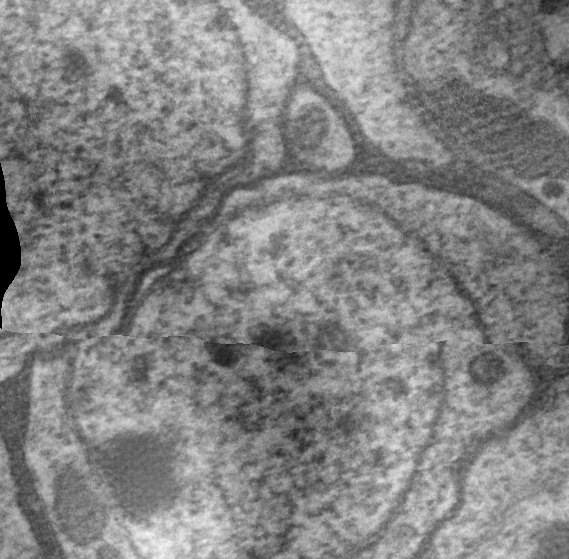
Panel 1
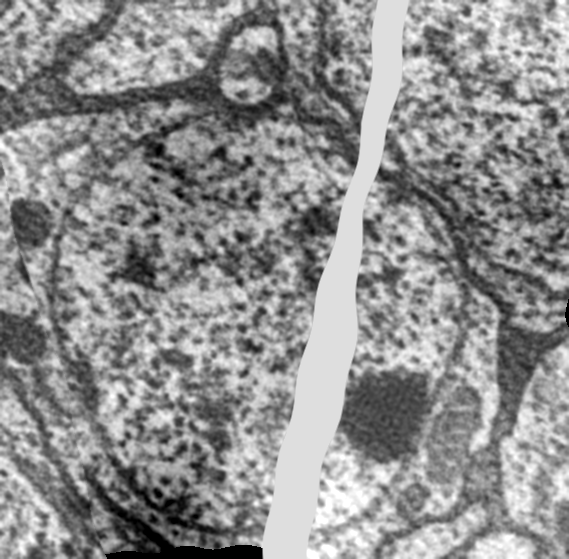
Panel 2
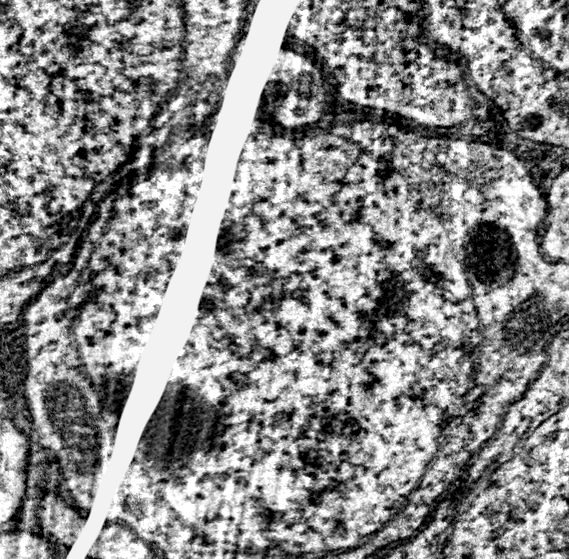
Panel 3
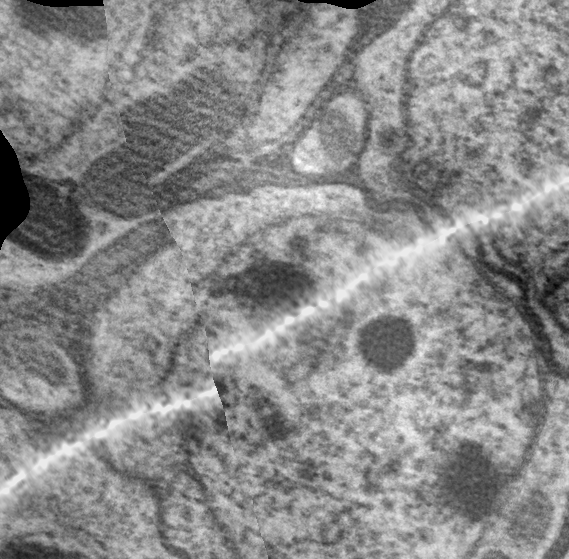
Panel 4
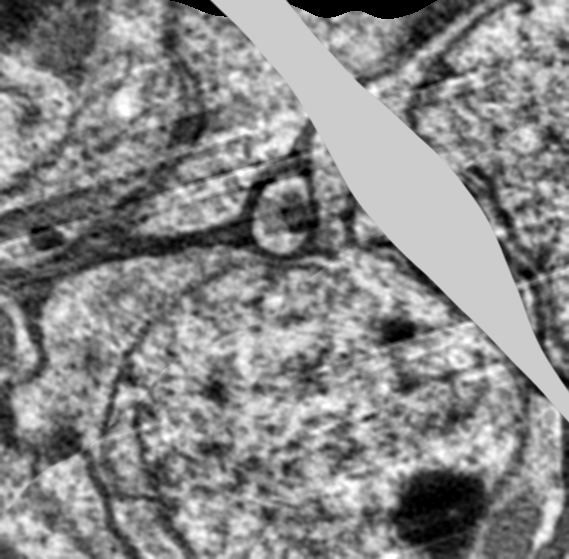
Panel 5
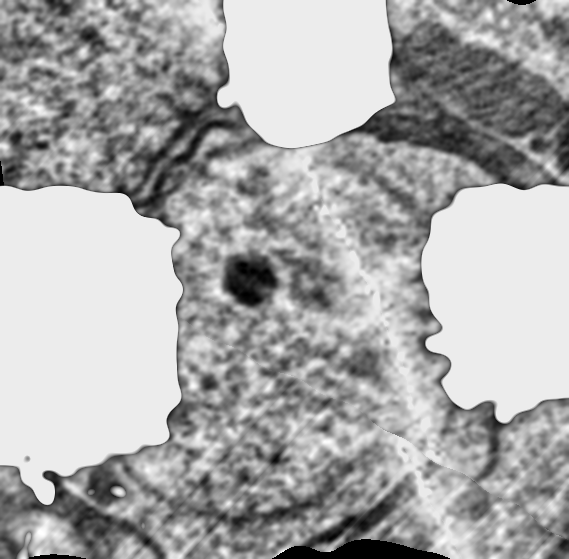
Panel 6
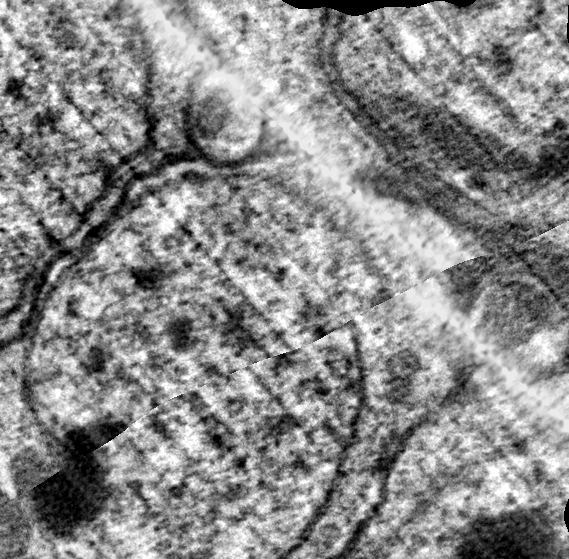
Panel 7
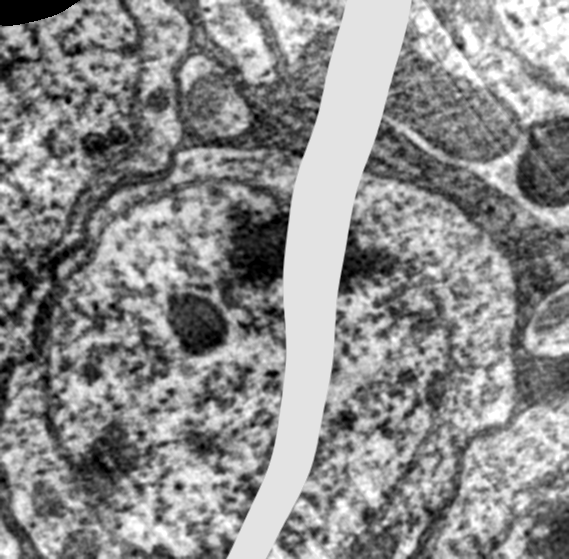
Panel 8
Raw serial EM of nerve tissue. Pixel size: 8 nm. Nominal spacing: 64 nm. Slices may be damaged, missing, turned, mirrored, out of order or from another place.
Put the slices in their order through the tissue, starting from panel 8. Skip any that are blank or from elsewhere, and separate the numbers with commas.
8, 4, 6, 1, 7, 5, 2, 3

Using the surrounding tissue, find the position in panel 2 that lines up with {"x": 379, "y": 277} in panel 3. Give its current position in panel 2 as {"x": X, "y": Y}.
{"x": 155, "y": 249}

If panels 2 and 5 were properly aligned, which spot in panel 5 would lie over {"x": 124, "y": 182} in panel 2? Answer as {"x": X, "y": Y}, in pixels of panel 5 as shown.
{"x": 172, "y": 330}

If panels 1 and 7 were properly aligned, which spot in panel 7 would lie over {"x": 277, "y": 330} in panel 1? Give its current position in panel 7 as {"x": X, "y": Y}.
{"x": 186, "y": 316}

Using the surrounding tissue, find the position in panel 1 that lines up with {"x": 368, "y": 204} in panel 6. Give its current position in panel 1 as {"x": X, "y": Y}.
{"x": 382, "y": 246}

